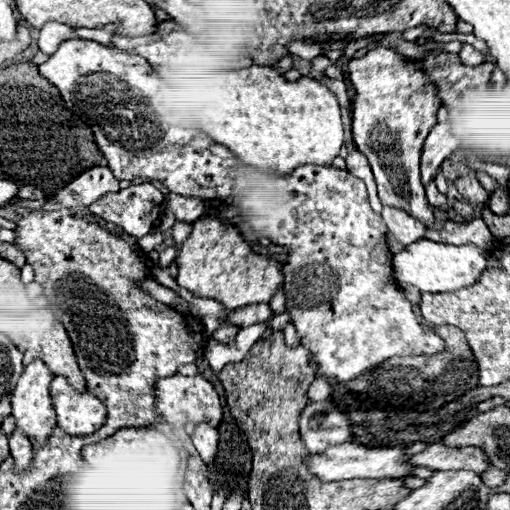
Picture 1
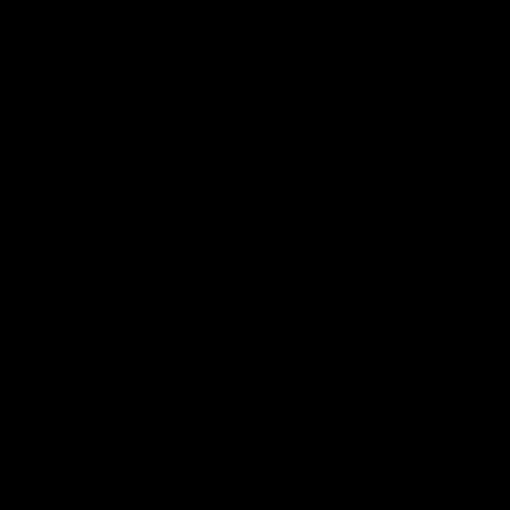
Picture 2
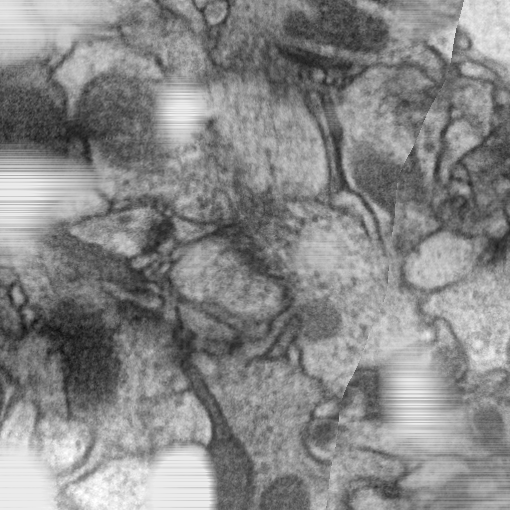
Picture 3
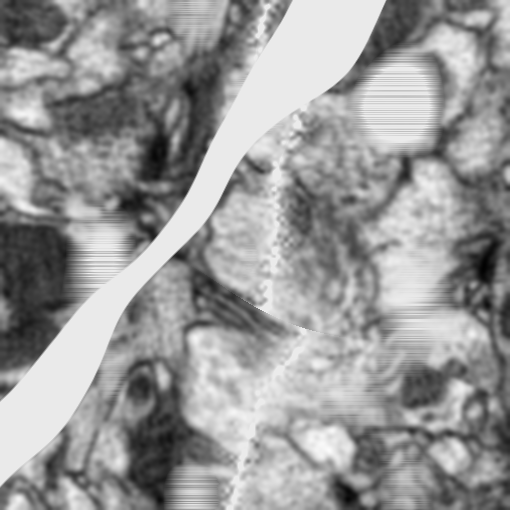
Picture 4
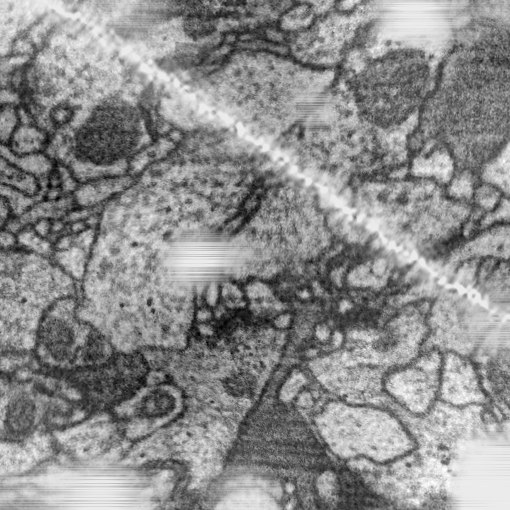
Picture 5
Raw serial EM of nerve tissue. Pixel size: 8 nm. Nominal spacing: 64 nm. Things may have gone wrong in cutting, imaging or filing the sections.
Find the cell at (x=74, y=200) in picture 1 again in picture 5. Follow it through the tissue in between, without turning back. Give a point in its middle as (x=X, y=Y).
(x=432, y=160)

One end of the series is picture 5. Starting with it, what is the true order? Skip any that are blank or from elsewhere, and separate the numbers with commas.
5, 4, 3, 1

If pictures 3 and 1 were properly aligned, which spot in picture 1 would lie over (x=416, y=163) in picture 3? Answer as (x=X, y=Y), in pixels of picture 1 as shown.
(x=403, y=165)

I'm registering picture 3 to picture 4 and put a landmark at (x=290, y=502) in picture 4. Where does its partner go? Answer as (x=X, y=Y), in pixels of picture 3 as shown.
(x=493, y=308)

